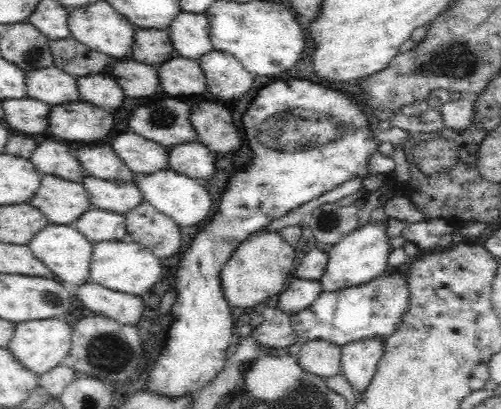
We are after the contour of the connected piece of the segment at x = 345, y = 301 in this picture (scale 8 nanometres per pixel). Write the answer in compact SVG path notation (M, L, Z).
M389 269L376 279L356 287L332 293L322 292L310 307L291 316L291 328L301 344L309 341L327 341L337 348L368 339L385 345L389 337L399 330L400 324L410 311L410 279L403 273Z

